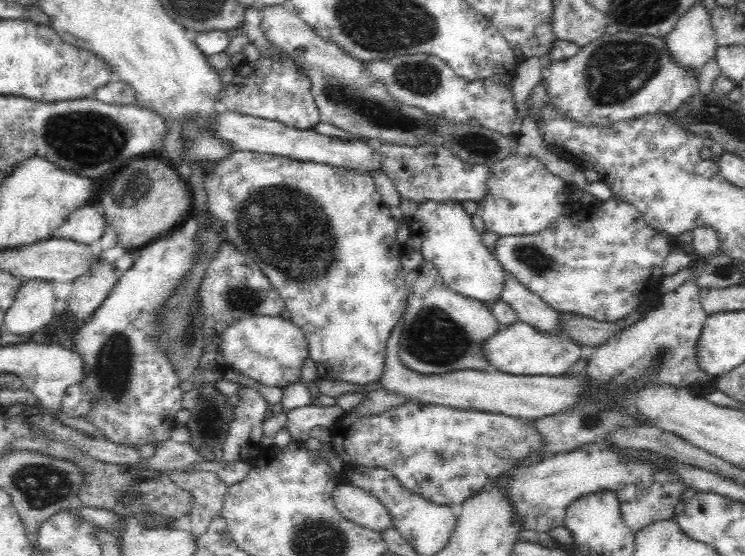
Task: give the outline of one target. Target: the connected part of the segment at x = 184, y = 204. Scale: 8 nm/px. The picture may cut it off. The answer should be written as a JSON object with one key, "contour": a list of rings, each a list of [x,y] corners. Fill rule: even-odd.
{"contour":[[[152,158],[150,160],[134,160],[134,162],[128,164],[128,168],[146,170],[142,174],[146,174],[146,178],[150,180],[148,192],[130,206],[120,204],[112,196],[112,192],[104,192],[102,194],[102,205],[100,205],[100,208],[103,209],[105,222],[114,227],[118,245],[125,250],[130,248],[140,249],[167,235],[174,228],[181,226],[192,215],[193,207],[192,192],[189,190],[189,186],[181,180],[175,170],[168,168],[164,162],[158,162],[158,160],[152,160]]]}

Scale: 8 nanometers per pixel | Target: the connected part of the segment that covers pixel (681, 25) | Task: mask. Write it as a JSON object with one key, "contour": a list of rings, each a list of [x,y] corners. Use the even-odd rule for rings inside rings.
{"contour":[[[703,3],[690,7],[663,38],[672,59],[682,67],[696,72],[700,72],[700,68],[711,56],[715,56],[718,47],[711,11]]]}

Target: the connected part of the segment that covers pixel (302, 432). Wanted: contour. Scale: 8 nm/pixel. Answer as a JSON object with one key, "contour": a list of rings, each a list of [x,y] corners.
{"contour":[[[310,404],[295,408],[287,412],[286,430],[292,440],[305,441],[309,438],[310,430],[316,426],[324,426],[333,431],[336,422],[345,413],[338,405],[322,407]]]}

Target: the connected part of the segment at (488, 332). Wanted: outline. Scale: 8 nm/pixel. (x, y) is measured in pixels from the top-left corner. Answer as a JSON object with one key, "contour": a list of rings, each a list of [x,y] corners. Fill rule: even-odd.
{"contour":[[[429,262],[407,274],[409,294],[403,314],[398,356],[410,370],[422,375],[446,375],[454,370],[490,370],[482,344],[500,329],[489,305],[458,294],[440,278]]]}

